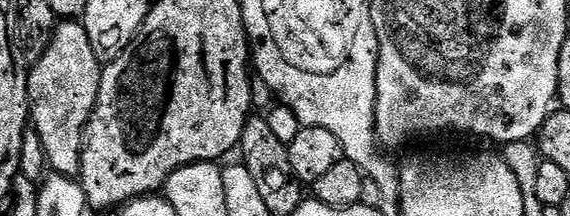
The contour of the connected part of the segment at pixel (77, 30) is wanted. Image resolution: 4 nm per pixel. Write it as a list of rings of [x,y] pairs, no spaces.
[[[61,20],[38,62],[29,71],[29,116],[32,129],[43,144],[48,169],[54,174],[77,178],[81,172],[81,149],[85,125],[99,96],[103,63],[95,56],[84,25],[77,20]]]

